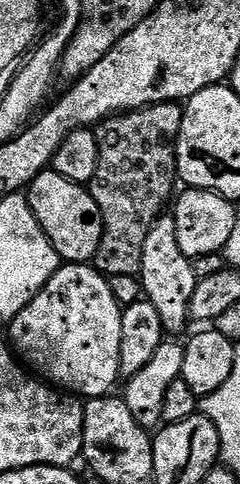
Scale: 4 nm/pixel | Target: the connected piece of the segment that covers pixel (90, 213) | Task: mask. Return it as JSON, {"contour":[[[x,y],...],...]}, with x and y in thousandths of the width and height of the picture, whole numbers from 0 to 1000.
{"contour":[[[200,349],[108,388],[104,419],[267,545],[375,545],[392,537],[421,506],[429,450],[421,432],[404,432],[404,415],[388,415],[375,393],[350,380],[288,374],[288,366],[254,366],[254,357]]]}

